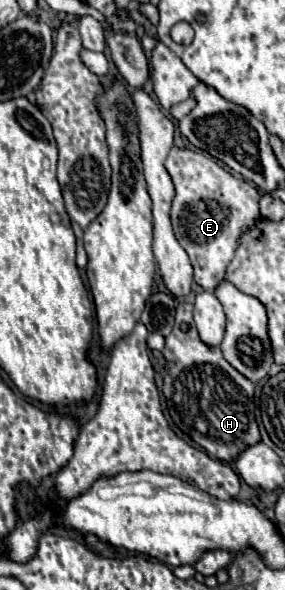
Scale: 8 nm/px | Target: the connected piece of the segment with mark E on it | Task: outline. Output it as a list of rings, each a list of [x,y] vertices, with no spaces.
[[[174,146],[164,166],[176,190],[170,210],[174,234],[190,256],[194,280],[212,292],[224,280],[226,266],[238,246],[238,236],[260,218],[260,192],[246,180],[234,178],[204,152]]]

